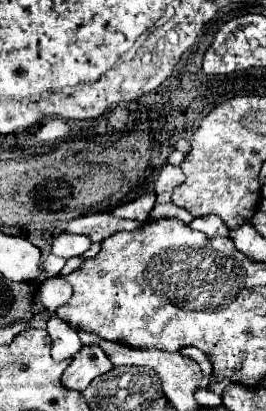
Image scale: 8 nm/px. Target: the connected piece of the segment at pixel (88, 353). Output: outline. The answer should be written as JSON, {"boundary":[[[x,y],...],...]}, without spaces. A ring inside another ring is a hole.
{"boundary":[[[82,347],[80,353],[72,359],[68,369],[62,375],[62,385],[74,391],[82,391],[98,375],[104,375],[114,365],[106,359],[106,353],[100,347]]]}

